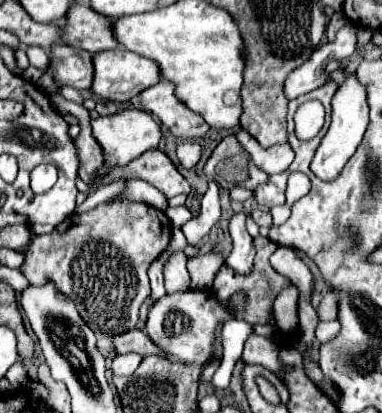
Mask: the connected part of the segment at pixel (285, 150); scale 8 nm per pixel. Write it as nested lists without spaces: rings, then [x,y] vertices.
[[[239,131],[237,133],[237,139],[239,139],[239,143],[251,153],[251,157],[253,157],[253,163],[259,167],[259,169],[263,169],[265,173],[281,173],[281,171],[285,171],[291,163],[293,163],[293,149],[291,149],[291,145],[289,143],[285,143],[285,145],[277,145],[277,147],[269,147],[269,149],[265,149],[265,147],[261,147],[247,131]]]

